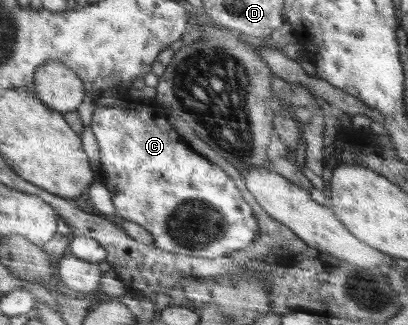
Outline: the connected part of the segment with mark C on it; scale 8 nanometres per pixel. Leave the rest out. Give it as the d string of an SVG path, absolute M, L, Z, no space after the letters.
M129 102L94 111L91 128L100 149L98 177L111 194L116 214L149 230L158 248L179 255L214 259L250 247L259 234L259 220L247 195L222 172L222 166L218 168L190 150L166 120L166 111L160 106L132 108Z

